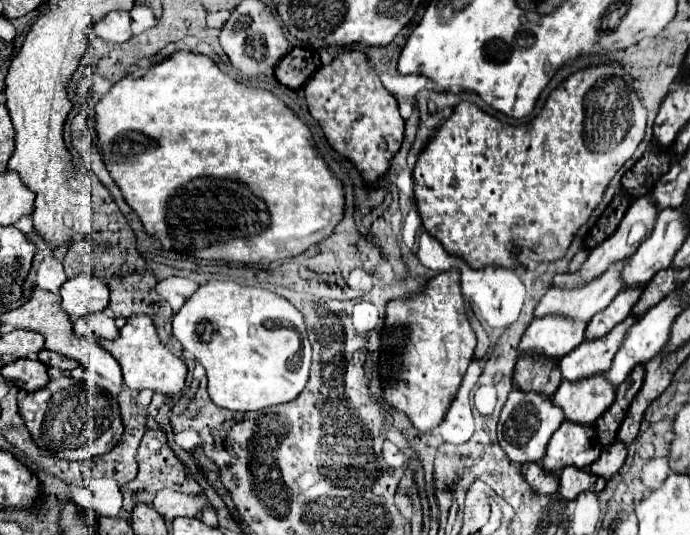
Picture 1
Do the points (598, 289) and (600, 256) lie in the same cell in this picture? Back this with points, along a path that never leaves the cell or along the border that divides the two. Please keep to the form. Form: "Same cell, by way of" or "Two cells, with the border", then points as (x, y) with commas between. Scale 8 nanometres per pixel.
Two cells, with the border (571, 291), (592, 283), (592, 280), (599, 279), (611, 267), (624, 262)

